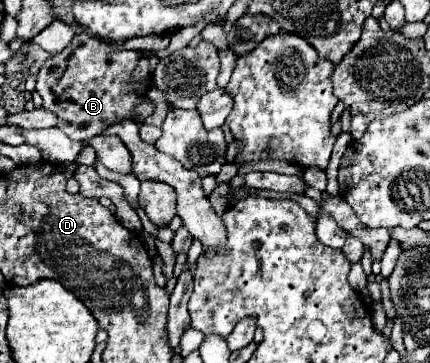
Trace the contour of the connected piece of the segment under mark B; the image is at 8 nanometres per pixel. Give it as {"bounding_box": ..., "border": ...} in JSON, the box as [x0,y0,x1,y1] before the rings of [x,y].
{"bounding_box":[37,32,153,140],"border":[[[87,32],[75,34],[71,44],[61,52],[45,60],[37,74],[37,92],[43,98],[43,108],[57,116],[57,128],[61,128],[69,138],[85,140],[99,136],[105,128],[121,120],[133,120],[135,108],[147,100],[147,90],[153,86],[149,54],[137,50],[125,50],[121,44],[107,44],[97,40]]]}

